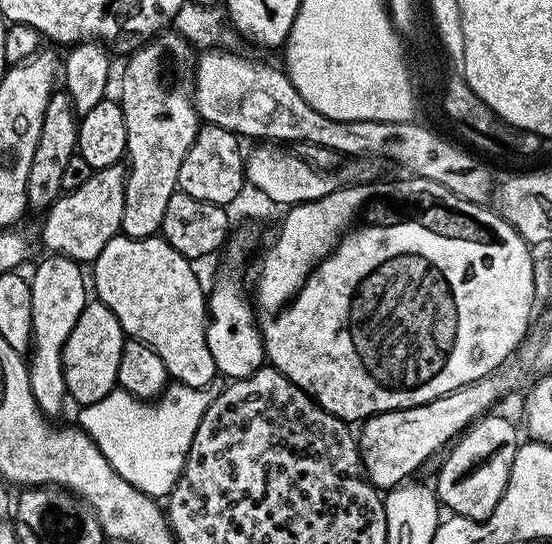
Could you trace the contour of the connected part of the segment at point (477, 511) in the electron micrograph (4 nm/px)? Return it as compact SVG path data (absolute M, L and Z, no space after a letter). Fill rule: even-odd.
M487 414L475 420L450 445L448 456L439 468L439 481L433 484L440 504L449 506L456 516L462 516L464 520L487 520L489 514L493 514L509 482L513 458L521 443L518 430L505 417L495 415Z

